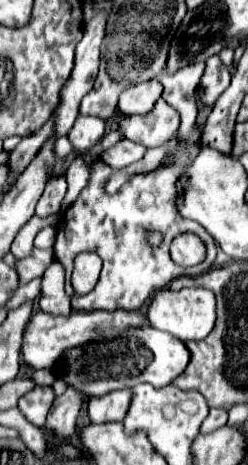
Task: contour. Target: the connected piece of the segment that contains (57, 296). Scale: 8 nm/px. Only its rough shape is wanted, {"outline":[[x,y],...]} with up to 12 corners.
{"outline":[[55,260],[43,274],[39,308],[61,316],[71,314],[63,290],[65,270]]}

